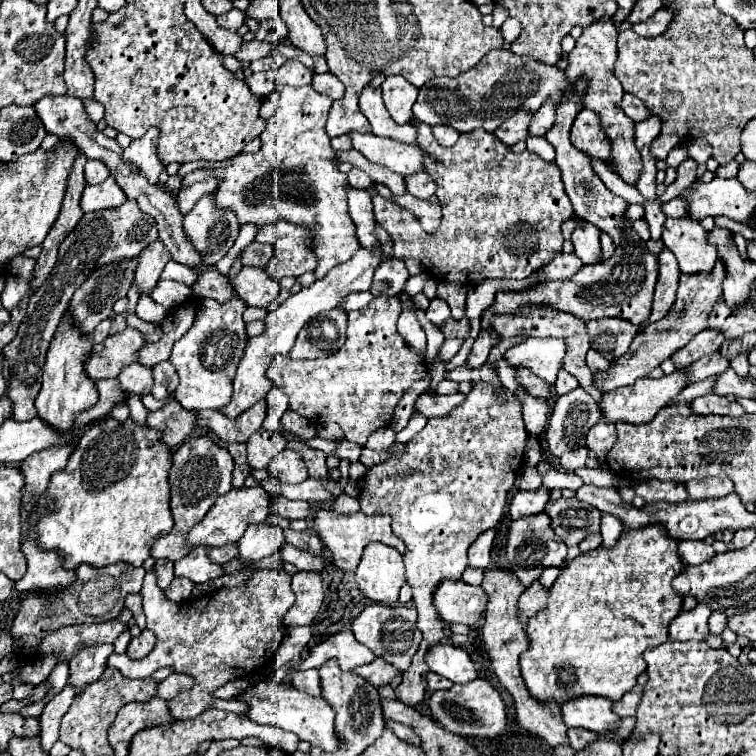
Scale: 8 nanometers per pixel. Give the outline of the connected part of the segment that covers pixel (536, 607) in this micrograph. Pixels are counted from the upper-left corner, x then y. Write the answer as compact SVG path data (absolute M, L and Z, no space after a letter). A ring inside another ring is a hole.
M540 582L528 586L518 602L518 608L522 610L522 622L528 622L536 614L540 614L546 608L546 604L548 604L548 588L544 588Z

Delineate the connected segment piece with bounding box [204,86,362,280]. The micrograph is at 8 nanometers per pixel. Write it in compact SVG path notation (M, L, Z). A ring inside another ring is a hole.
M282 86L277 87L277 91L280 104L266 122L262 148L254 154L230 158L226 168L216 166L204 170L220 180L214 190L216 208L234 212L240 226L256 224L260 228L280 218L304 226L312 234L312 254L318 262L312 272L316 280L322 280L334 266L350 260L362 248L346 204L348 174L340 172L340 160L324 130L332 98L316 92L312 86Z

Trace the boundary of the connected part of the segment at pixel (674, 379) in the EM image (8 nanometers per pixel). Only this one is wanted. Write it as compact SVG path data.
M676 370L670 376L662 376L660 380L652 378L642 378L642 382L636 382L634 386L626 386L622 390L612 390L610 394L604 394L600 400L600 412L602 418L608 422L628 422L634 426L650 422L660 408L664 408L674 396L680 394L680 390L686 386L686 378L682 378L682 372Z

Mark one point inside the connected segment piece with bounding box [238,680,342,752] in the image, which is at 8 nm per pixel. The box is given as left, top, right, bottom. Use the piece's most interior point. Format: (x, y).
(311, 719)

